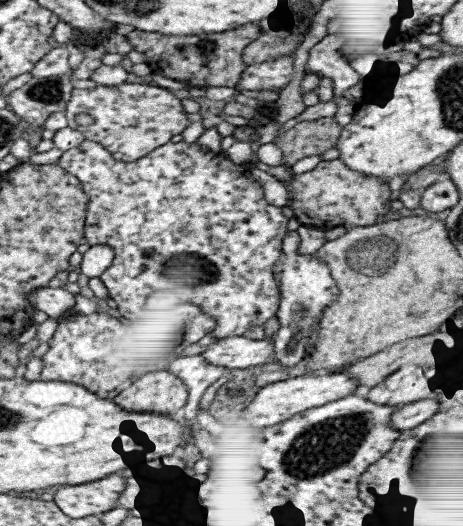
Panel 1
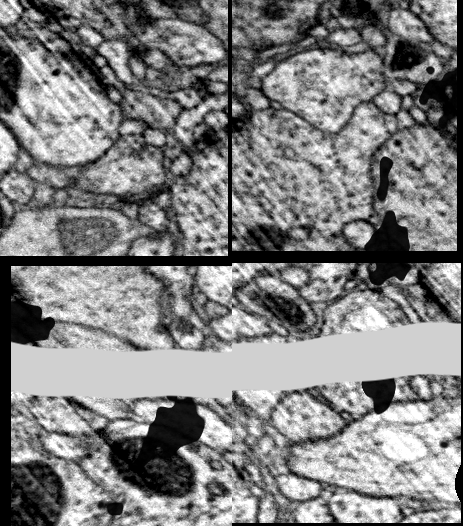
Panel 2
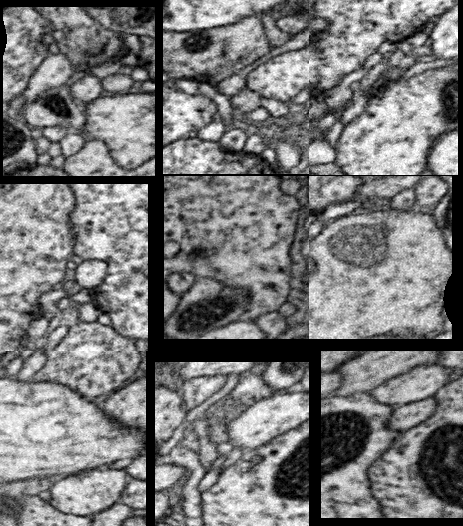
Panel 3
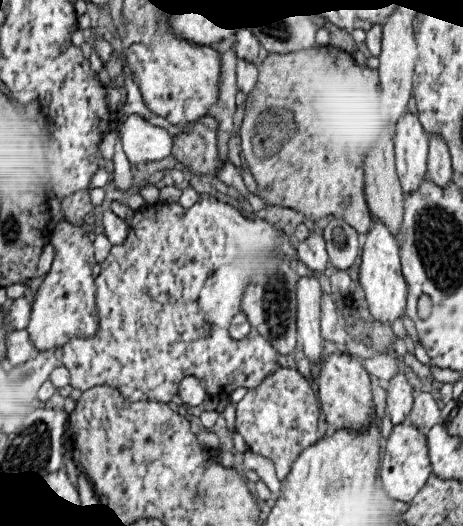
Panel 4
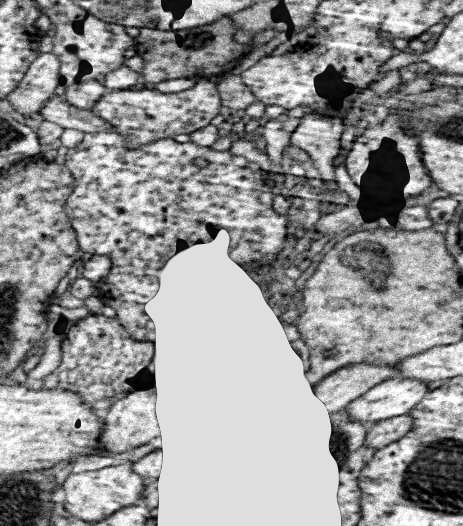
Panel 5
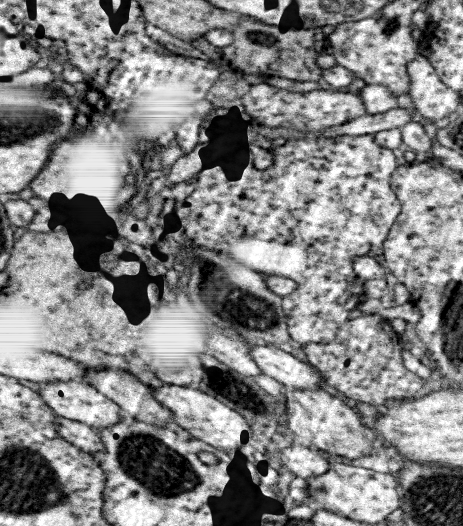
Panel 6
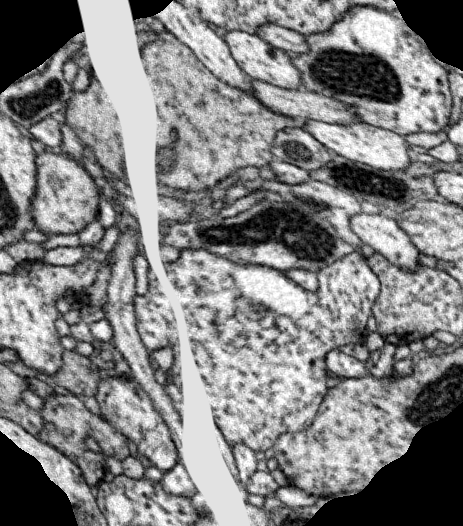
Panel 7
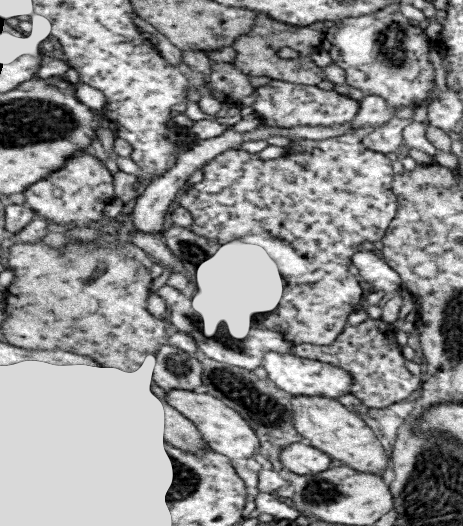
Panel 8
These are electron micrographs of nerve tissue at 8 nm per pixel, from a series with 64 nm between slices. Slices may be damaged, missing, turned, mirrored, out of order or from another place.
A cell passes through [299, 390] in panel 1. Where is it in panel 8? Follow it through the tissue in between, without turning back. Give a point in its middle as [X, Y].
[221, 426]

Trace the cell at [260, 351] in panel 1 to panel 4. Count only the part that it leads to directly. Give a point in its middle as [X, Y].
[309, 292]

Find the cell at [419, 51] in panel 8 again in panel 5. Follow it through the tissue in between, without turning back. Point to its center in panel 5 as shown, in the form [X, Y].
[85, 47]

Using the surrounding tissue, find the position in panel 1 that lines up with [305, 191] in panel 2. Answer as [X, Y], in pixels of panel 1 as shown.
[151, 217]

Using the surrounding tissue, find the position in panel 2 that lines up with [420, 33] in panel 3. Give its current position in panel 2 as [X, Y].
[33, 9]

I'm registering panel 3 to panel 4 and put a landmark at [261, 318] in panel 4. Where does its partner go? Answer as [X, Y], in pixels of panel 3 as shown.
[198, 296]

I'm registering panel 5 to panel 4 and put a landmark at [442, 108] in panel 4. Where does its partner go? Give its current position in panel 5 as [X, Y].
[446, 413]

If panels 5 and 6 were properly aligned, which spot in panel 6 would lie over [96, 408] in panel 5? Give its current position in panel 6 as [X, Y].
[366, 408]

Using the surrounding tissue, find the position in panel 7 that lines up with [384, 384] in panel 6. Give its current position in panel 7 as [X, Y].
[441, 302]

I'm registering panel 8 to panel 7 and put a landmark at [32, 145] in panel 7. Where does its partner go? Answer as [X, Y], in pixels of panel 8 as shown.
[18, 192]

